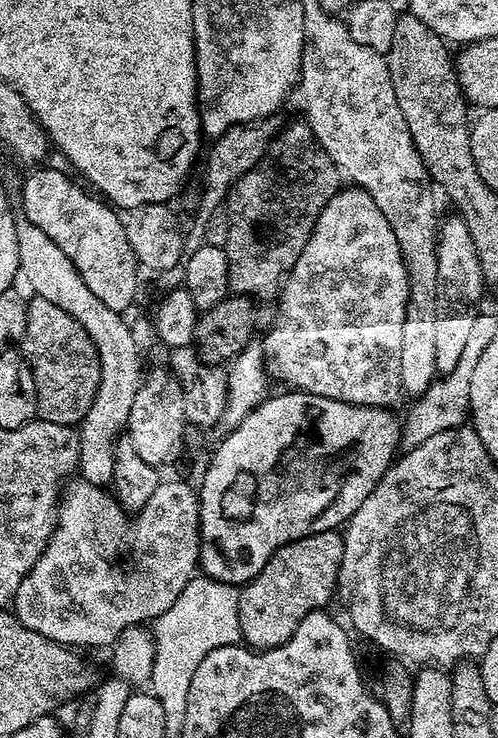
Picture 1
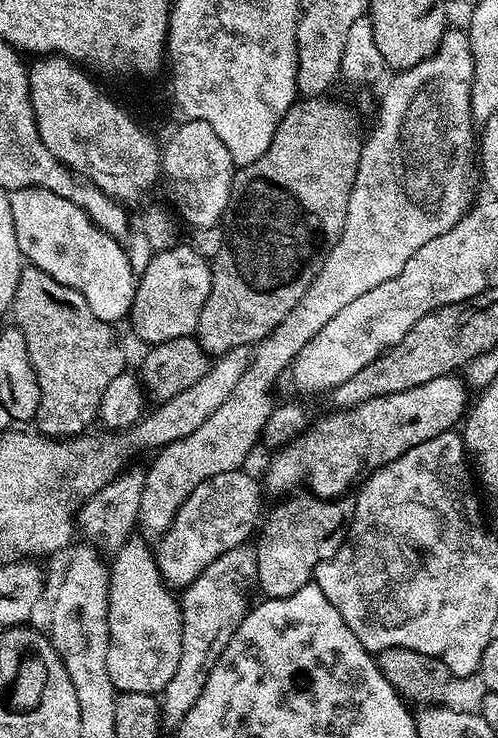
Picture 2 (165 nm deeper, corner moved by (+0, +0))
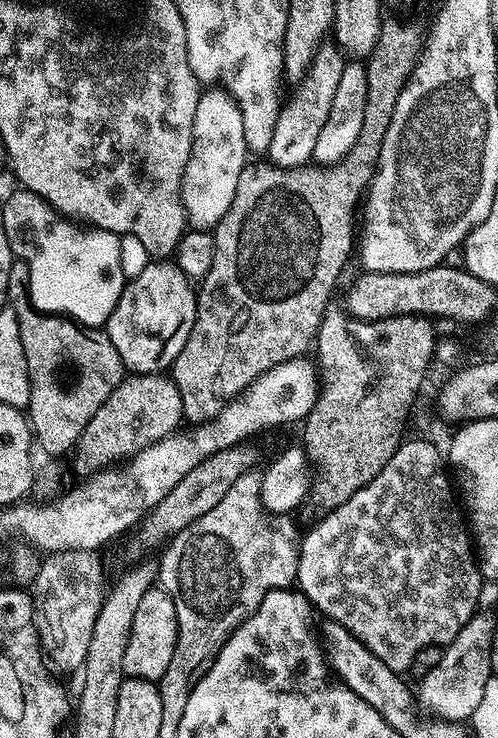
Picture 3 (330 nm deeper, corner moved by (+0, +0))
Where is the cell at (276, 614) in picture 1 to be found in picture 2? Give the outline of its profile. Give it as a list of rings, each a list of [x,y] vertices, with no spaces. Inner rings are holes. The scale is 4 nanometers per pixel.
[[[307,490],[281,500],[284,501],[269,516],[267,513],[263,517],[262,527],[254,544],[256,582],[259,591],[264,591],[263,595],[270,600],[286,598],[302,590],[302,586],[313,583],[316,567],[323,560],[334,558],[334,554],[338,554],[343,546],[356,509],[355,499],[322,500]]]

